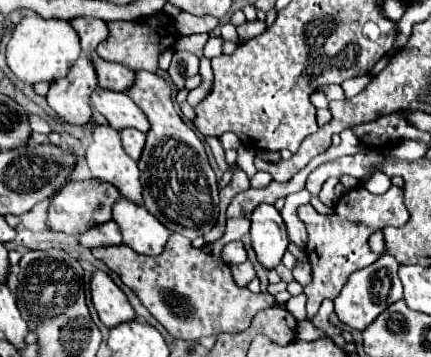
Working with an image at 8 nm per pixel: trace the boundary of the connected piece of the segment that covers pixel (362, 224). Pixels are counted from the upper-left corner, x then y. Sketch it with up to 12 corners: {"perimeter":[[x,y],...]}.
{"perimeter":[[354,188],[323,216],[304,204],[306,320],[380,258],[368,236],[404,226],[402,188]]}

